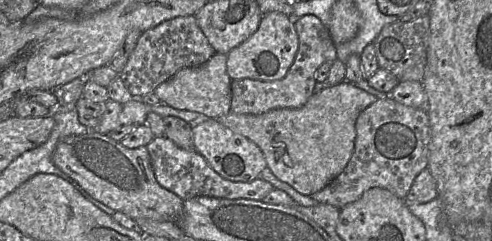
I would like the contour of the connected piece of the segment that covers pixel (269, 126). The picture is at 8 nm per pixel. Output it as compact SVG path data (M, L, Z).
M344 80L338 84L325 88L317 93L314 93L308 99L308 101L299 108L273 109L268 112L257 114L257 115L237 114L230 111L227 114L219 116L218 118L210 118L210 117L207 118L217 120L220 124L222 124L226 128L229 128L233 132L240 134L246 137L247 139L249 139L250 141L254 142L263 152L267 163L267 168L269 168L279 180L289 184L299 193L310 196L311 194L314 194L322 190L326 185L328 185L336 176L338 176L344 170L354 151L354 144L355 144L355 137L356 137L356 128L355 128L356 120L359 114L365 108L367 108L370 104L376 102L377 100L378 98L376 96L356 87L353 83Z

